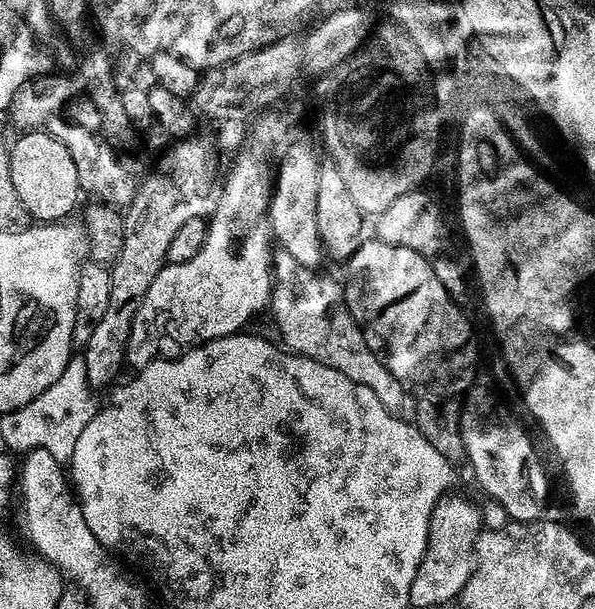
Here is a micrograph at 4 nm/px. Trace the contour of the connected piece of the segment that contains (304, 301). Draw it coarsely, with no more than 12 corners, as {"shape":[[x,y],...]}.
{"shape":[[281,248],[268,314],[287,351],[372,388],[407,387],[368,348],[341,281]]}

